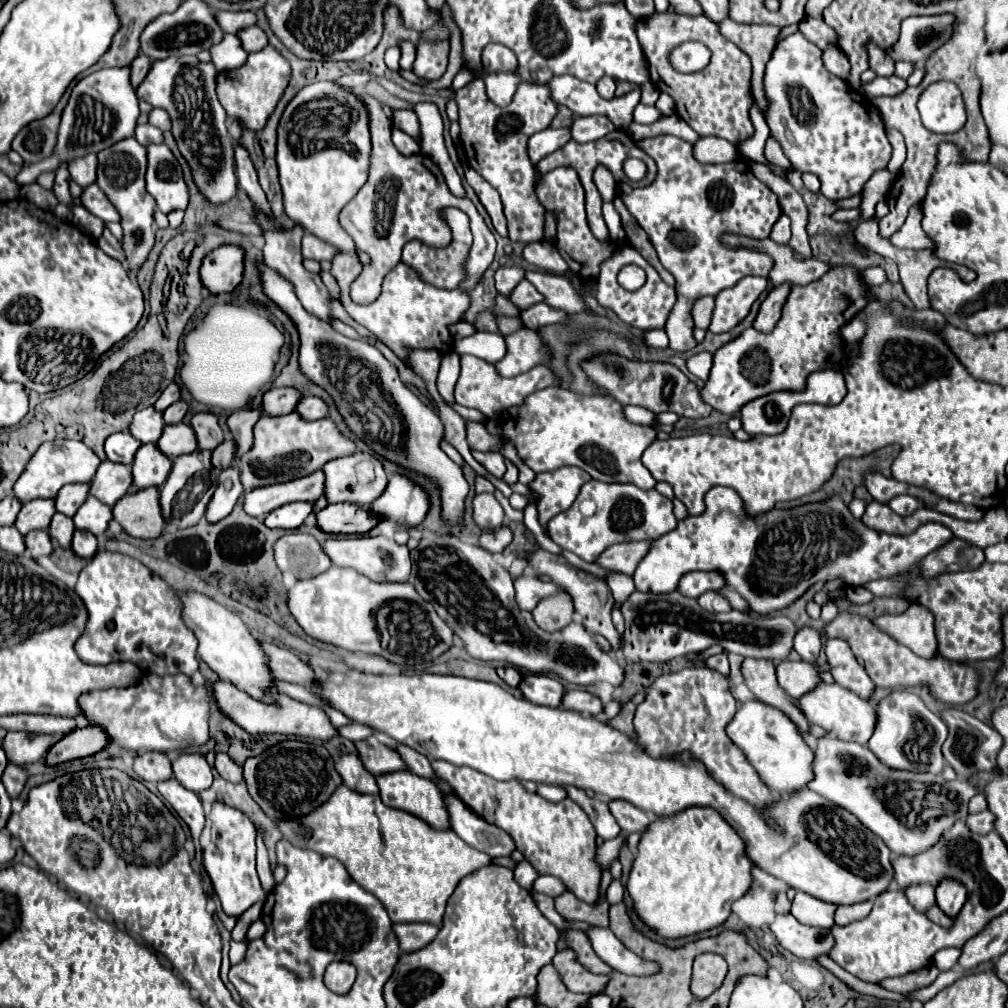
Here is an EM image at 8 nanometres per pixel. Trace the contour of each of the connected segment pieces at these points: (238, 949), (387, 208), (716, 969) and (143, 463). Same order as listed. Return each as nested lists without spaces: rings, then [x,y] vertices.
[[[246,939],[244,941],[230,941],[230,963],[238,963],[240,959],[244,959],[246,953]]]
[[[365,85],[350,87],[348,91],[354,93],[368,109],[368,125],[370,125],[370,139],[372,139],[372,153],[370,153],[370,173],[368,181],[356,193],[356,197],[342,209],[340,225],[344,231],[354,239],[356,247],[370,255],[372,263],[368,269],[360,273],[360,277],[352,283],[352,299],[356,303],[370,303],[378,297],[382,279],[388,271],[392,271],[400,263],[404,243],[412,239],[420,239],[432,247],[444,247],[448,243],[448,225],[440,217],[440,209],[444,207],[458,207],[462,209],[472,221],[474,243],[470,253],[464,261],[464,281],[458,285],[460,291],[472,293],[476,283],[482,279],[484,271],[494,261],[496,239],[492,231],[486,227],[482,215],[476,211],[474,203],[468,197],[454,197],[442,173],[434,167],[434,163],[426,155],[412,155],[404,157],[392,143],[392,121],[384,113],[382,105],[364,91]]]
[[[702,953],[694,959],[692,969],[692,993],[698,999],[708,997],[708,993],[716,991],[724,981],[728,971],[726,961],[716,953]]]
[[[142,445],[132,463],[134,489],[160,487],[166,481],[170,467],[172,467],[172,459],[164,457],[156,449],[156,445]]]

